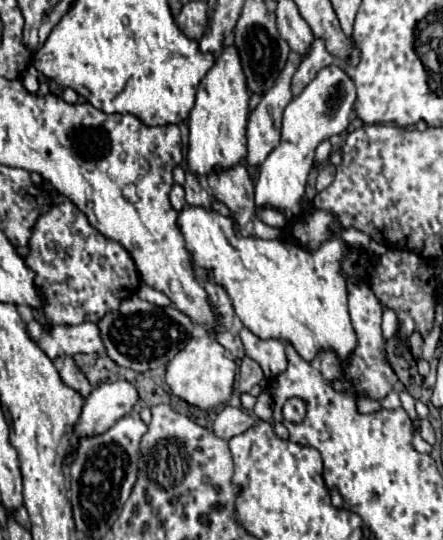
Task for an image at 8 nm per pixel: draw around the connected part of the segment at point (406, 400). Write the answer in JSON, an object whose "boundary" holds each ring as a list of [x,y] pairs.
{"boundary":[[[407,390],[402,391],[399,394],[399,398],[401,401],[401,406],[412,420],[414,431],[417,430],[420,427],[420,419],[417,419],[417,413],[415,410],[416,400],[408,393]]]}

